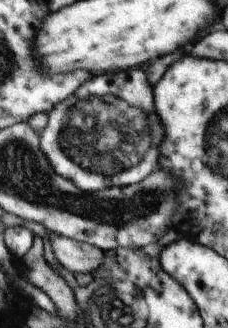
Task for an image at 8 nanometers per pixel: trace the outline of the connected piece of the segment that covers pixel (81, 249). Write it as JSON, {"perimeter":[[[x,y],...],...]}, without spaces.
{"perimeter":[[[46,229],[46,234],[58,264],[63,264],[71,272],[85,272],[87,274],[95,266],[99,266],[99,262],[103,262],[104,252],[100,248],[49,229]]]}

